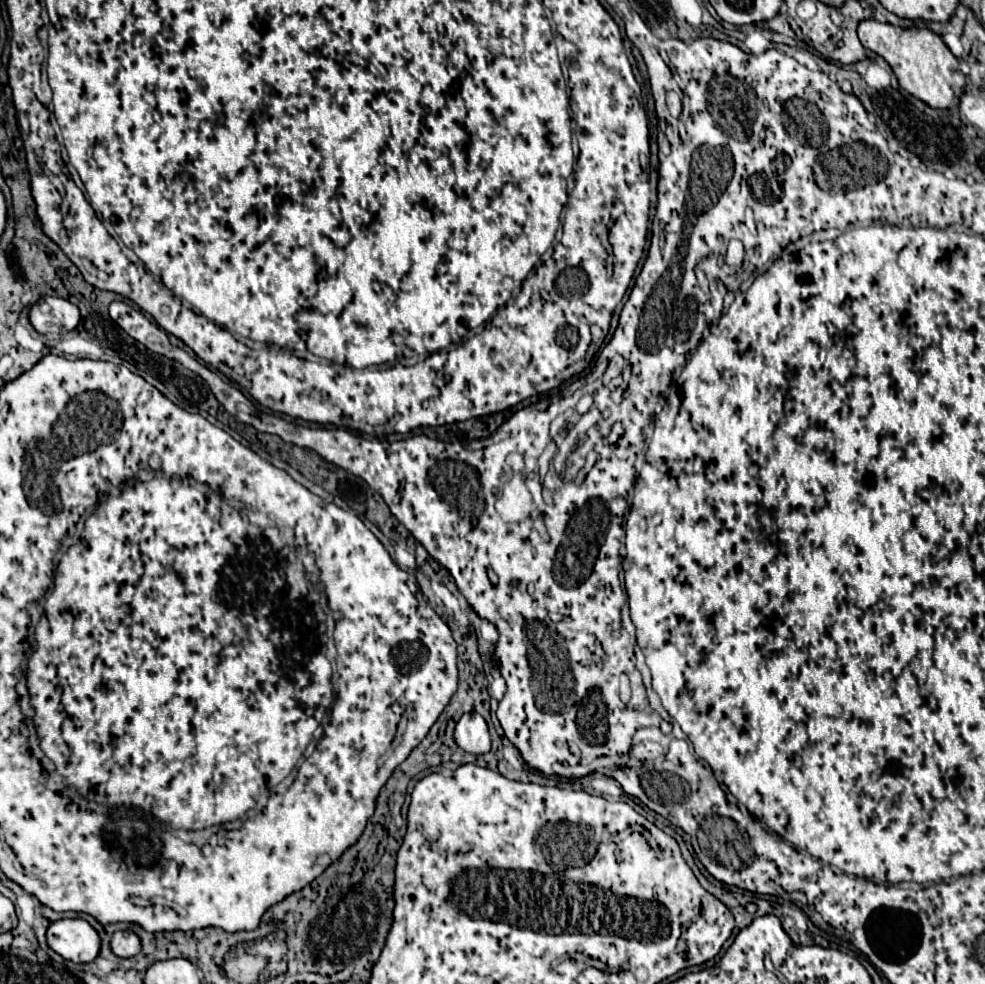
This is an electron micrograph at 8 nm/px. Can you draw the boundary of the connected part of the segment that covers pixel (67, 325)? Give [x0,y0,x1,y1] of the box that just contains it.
[30,297,82,335]

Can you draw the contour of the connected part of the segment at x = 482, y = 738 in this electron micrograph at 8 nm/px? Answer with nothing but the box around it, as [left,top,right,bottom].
[454,713,490,755]

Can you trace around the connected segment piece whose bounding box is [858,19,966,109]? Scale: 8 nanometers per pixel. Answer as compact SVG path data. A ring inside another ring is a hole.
M868 19L860 23L858 37L866 49L886 59L904 91L934 109L958 107L960 97L966 91L966 75L960 71L960 61L948 51L940 35L928 29L900 29L888 23L876 23L874 19Z

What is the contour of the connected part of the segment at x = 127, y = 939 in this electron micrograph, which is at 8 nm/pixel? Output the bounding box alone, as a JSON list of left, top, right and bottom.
[110,931,142,957]

